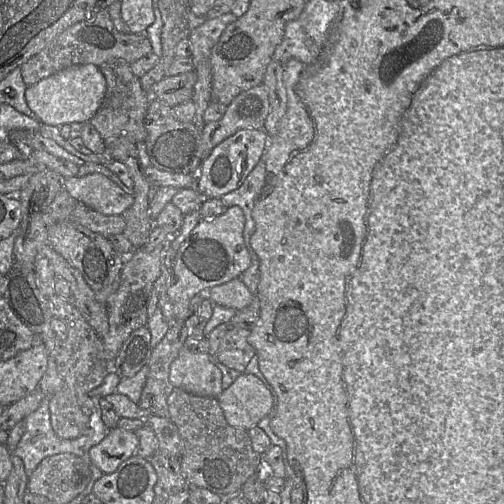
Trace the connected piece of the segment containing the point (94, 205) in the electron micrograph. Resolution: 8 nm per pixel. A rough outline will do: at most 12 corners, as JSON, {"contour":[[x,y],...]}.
{"contour":[[101,173],[66,178],[73,198],[122,215],[133,195]]}

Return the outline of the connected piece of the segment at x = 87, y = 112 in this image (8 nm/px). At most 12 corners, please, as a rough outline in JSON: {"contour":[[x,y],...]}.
{"contour":[[92,63],[28,86],[42,124],[90,122],[106,93]]}

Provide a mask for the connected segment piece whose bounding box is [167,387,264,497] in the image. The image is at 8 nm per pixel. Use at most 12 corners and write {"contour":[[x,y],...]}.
{"contour":[[175,387],[188,487],[239,493],[263,466],[217,398]]}

